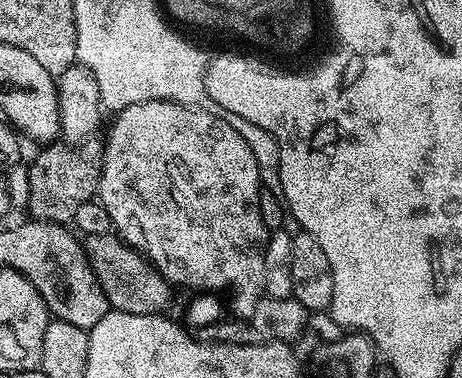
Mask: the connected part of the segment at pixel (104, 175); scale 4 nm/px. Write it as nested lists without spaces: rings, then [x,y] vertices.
[[[153,100],[152,102],[140,102],[139,104],[133,104],[127,108],[123,108],[121,112],[117,113],[113,117],[114,125],[110,128],[110,133],[104,136],[104,147],[102,150],[102,173],[100,174],[100,182],[98,183],[98,190],[96,193],[96,199],[98,203],[104,206],[107,218],[110,219],[111,229],[121,238],[122,243],[127,244],[128,247],[136,249],[141,252],[147,260],[150,261],[152,267],[156,269],[164,279],[168,281],[171,286],[177,286],[178,284],[182,288],[196,288],[192,290],[201,290],[203,293],[217,293],[225,294],[224,292],[230,292],[230,302],[228,298],[228,308],[235,312],[236,315],[242,316],[241,318],[249,318],[252,314],[252,310],[256,306],[256,302],[262,299],[264,293],[262,287],[264,286],[264,250],[266,249],[266,242],[268,239],[268,229],[266,223],[260,218],[260,206],[258,205],[258,193],[263,191],[264,185],[262,182],[262,176],[258,173],[258,167],[256,166],[256,158],[252,158],[252,150],[248,150],[248,142],[244,142],[244,138],[240,138],[240,134],[236,134],[236,130],[232,130],[232,126],[228,126],[228,122],[224,122],[221,115],[215,114],[210,110],[203,110],[201,108],[189,108],[183,104],[173,104],[170,100]]]

